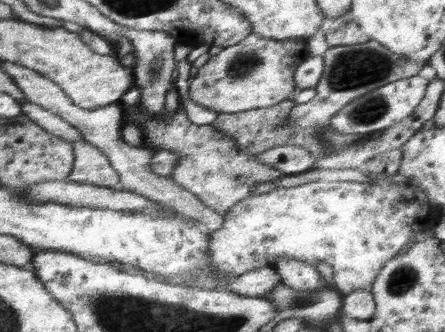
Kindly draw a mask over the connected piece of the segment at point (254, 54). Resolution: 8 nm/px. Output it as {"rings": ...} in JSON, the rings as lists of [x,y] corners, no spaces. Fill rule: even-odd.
{"rings":[[[252,32],[243,41],[210,57],[198,74],[190,79],[190,99],[210,111],[239,113],[272,107],[290,100],[297,91],[294,73],[302,61],[311,57],[306,43],[298,39],[266,39]]]}

